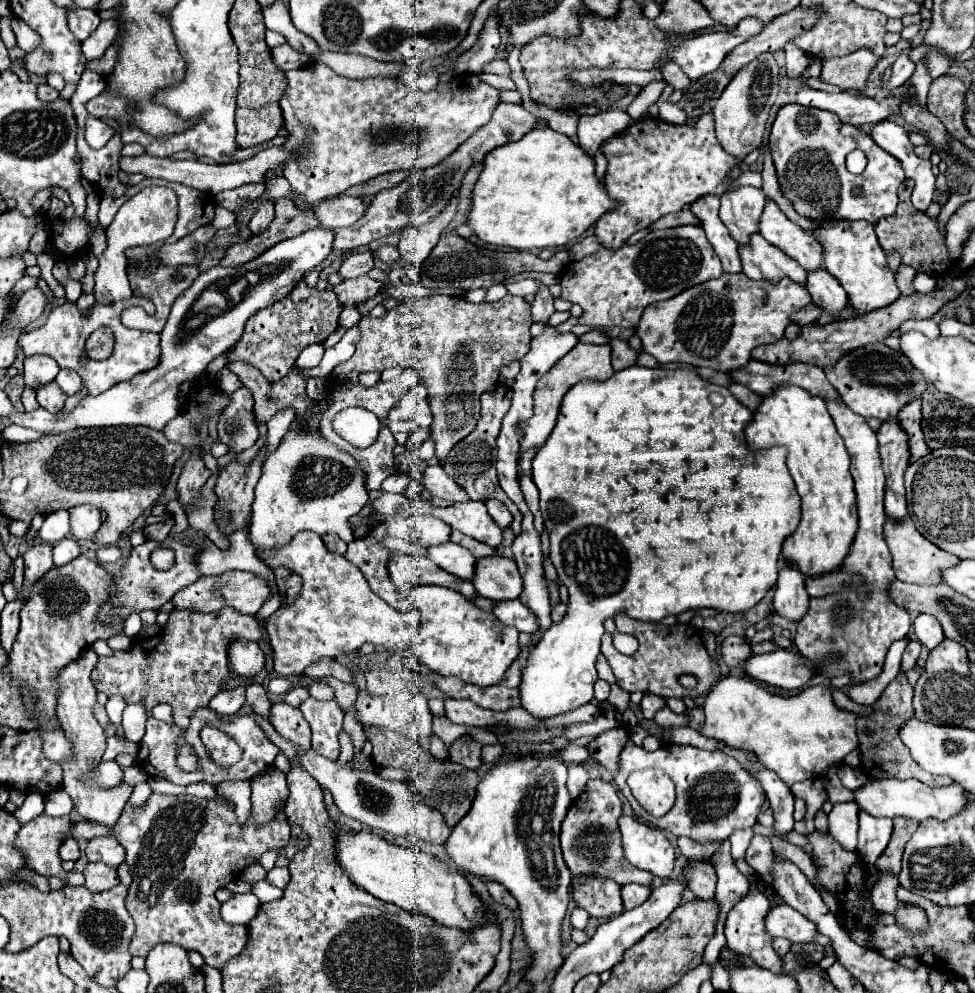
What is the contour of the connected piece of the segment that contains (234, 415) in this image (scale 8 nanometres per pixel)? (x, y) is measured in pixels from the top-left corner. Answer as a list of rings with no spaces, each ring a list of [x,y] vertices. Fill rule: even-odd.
[[[240,387],[230,395],[228,407],[220,413],[218,439],[232,451],[244,451],[256,443],[258,435],[260,431],[254,417],[252,391]]]

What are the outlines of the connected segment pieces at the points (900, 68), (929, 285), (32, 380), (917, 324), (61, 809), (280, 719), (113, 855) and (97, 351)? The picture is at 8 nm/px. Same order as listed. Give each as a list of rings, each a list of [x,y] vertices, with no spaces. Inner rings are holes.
[[[900,53],[900,55],[896,57],[894,65],[892,65],[892,77],[890,77],[890,81],[882,85],[882,87],[884,87],[884,91],[886,91],[886,93],[890,93],[894,87],[904,85],[904,83],[912,77],[914,69],[916,69],[916,63],[908,57],[908,53]]]
[[[918,273],[914,277],[914,287],[918,293],[930,293],[936,289],[936,279],[930,277],[930,275],[924,275],[924,273]]]
[[[32,355],[24,359],[24,381],[30,387],[40,387],[58,375],[58,363],[48,355]]]
[[[908,319],[900,325],[900,331],[910,331],[910,329],[920,329],[924,335],[928,337],[936,337],[940,335],[938,331],[938,323],[934,319]]]
[[[58,789],[46,795],[46,815],[48,817],[64,817],[70,814],[72,808],[72,799],[64,789]]]
[[[284,701],[274,703],[270,713],[270,723],[284,739],[292,741],[298,751],[306,753],[310,749],[310,727],[306,719],[300,715],[298,707],[292,707]]]
[[[104,835],[104,837],[94,837],[88,841],[86,857],[88,861],[102,861],[116,869],[124,861],[126,851],[114,835]]]
[[[100,327],[86,341],[86,353],[90,359],[108,359],[114,351],[114,335],[110,327]]]

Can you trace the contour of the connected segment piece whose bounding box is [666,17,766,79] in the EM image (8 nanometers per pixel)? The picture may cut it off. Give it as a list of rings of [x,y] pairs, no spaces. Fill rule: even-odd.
[[[744,17],[734,31],[728,31],[728,33],[702,33],[702,35],[694,35],[694,37],[680,39],[678,43],[670,45],[666,57],[672,59],[674,63],[678,63],[682,67],[682,71],[686,75],[690,75],[690,79],[698,79],[698,77],[702,77],[706,73],[716,71],[716,67],[722,63],[722,59],[728,55],[728,51],[732,51],[736,45],[748,41],[750,37],[758,35],[764,27],[766,27],[766,23],[762,23],[760,19]]]

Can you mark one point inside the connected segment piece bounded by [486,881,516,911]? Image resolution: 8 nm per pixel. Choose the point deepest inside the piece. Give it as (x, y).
(499, 894)

